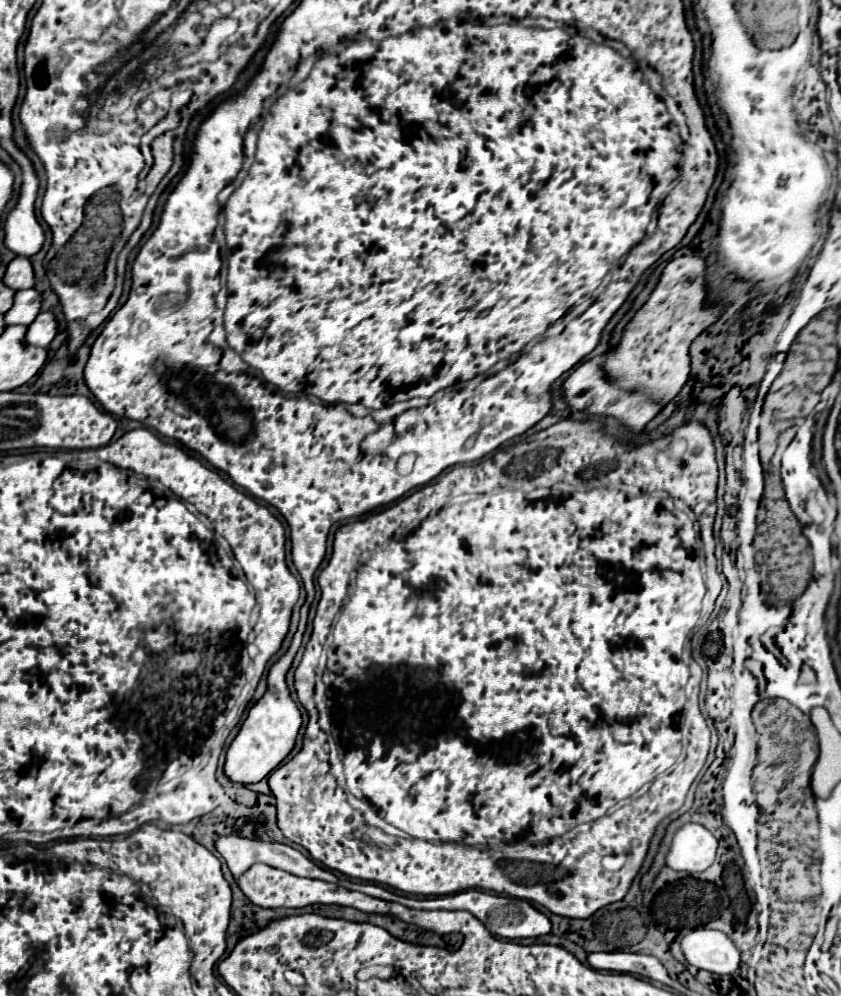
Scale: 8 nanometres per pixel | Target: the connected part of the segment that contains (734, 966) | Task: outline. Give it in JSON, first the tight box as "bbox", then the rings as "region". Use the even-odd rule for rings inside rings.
{"bbox":[681,927,739,975],"region":[[[701,927],[687,933],[681,949],[689,965],[717,975],[731,975],[739,969],[739,949],[721,931]]]}

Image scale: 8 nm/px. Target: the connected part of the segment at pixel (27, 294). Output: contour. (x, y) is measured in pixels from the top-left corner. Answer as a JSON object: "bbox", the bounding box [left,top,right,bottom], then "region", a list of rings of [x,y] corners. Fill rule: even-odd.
{"bbox":[5,289,43,325],"region":[[[35,289],[17,291],[15,305],[5,313],[7,325],[17,325],[17,323],[31,325],[31,321],[35,321],[35,317],[41,313],[41,303],[43,303],[43,297],[39,291]]]}

